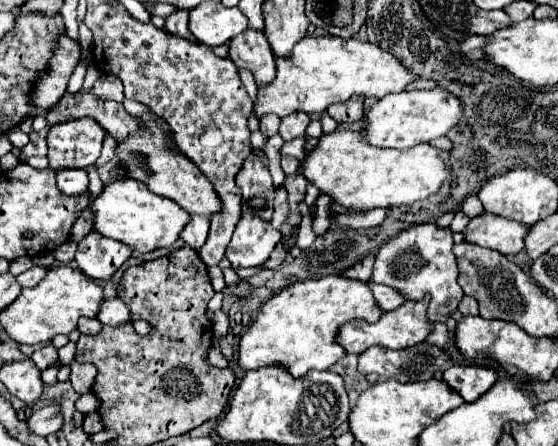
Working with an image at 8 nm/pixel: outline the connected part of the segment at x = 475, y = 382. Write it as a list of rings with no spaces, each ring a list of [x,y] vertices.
[[[452,366],[442,374],[442,382],[456,390],[464,398],[464,402],[478,400],[484,392],[492,388],[496,378],[498,376],[492,368],[480,366]]]

